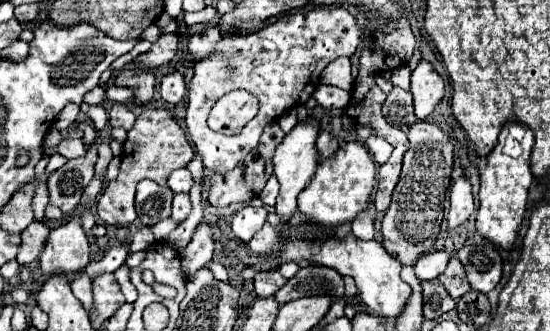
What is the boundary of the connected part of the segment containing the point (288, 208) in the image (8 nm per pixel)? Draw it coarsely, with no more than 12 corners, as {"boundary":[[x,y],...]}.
{"boundary":[[316,121],[298,123],[276,149],[274,209],[296,213],[296,199],[318,167]]}

